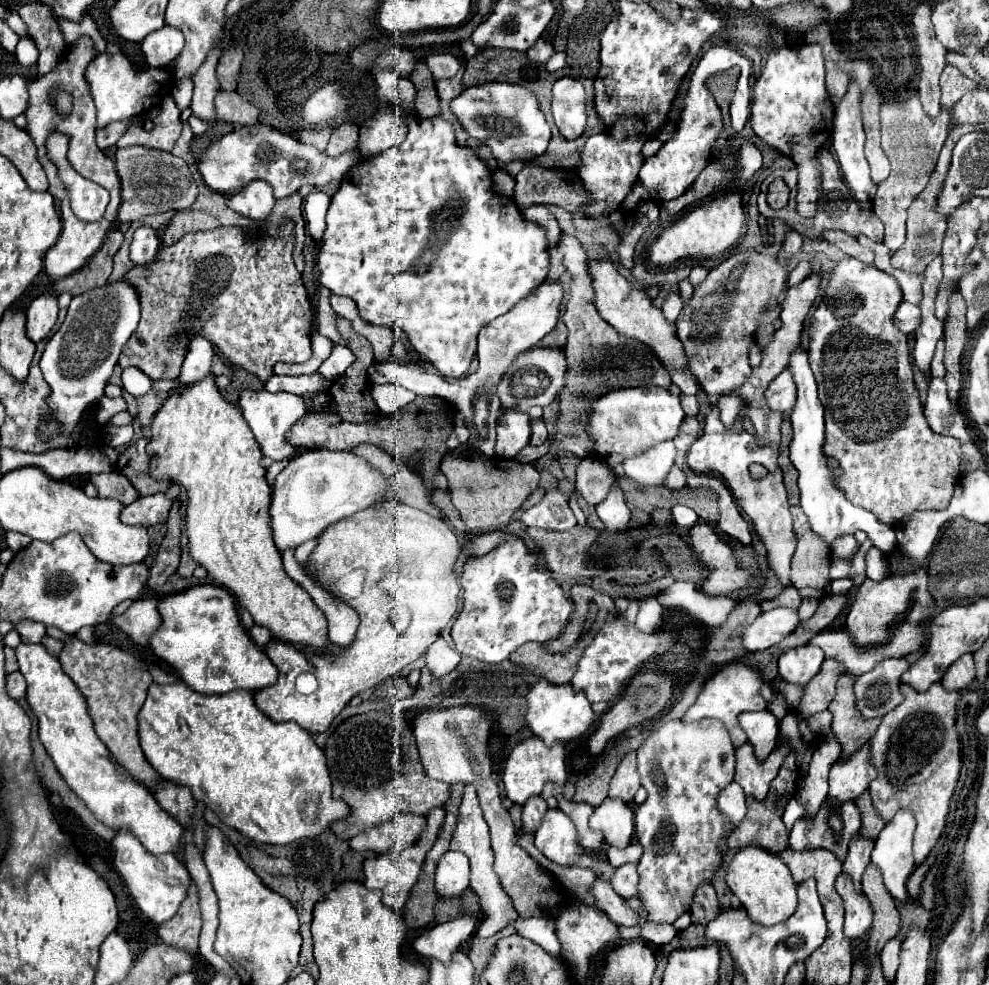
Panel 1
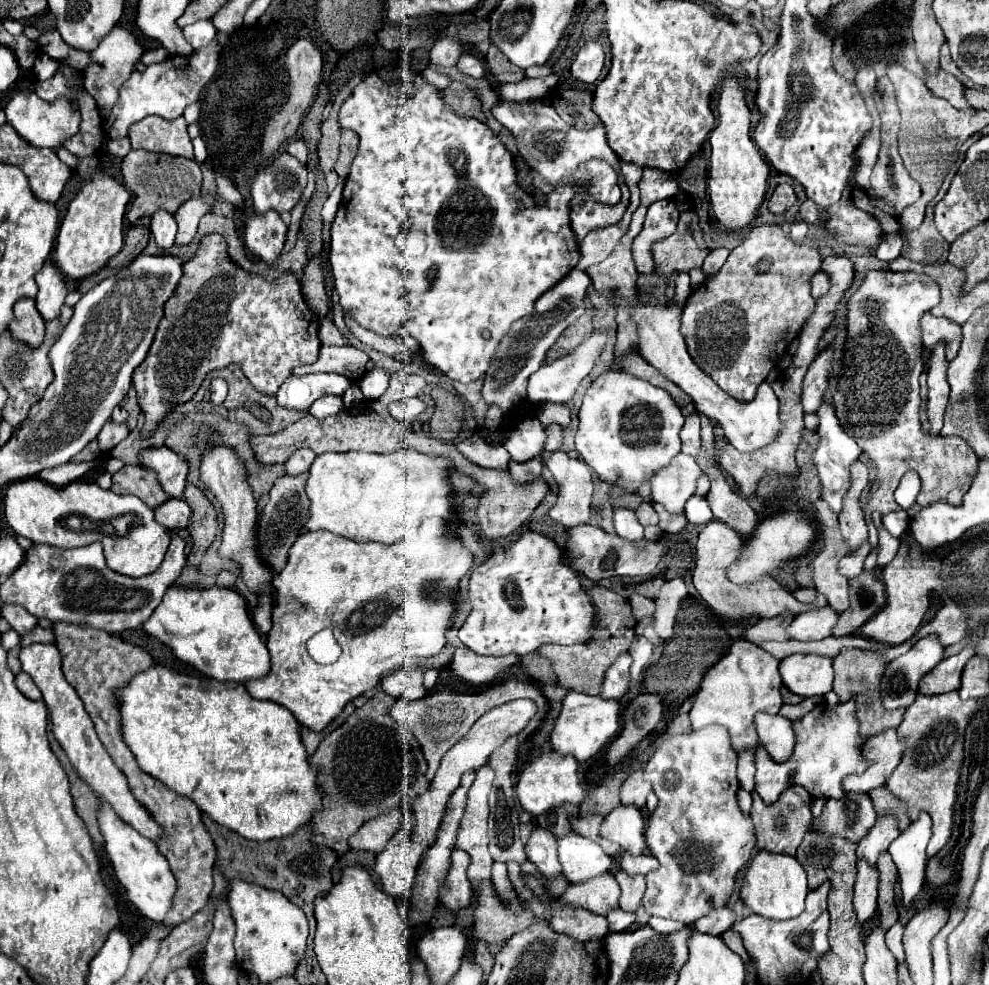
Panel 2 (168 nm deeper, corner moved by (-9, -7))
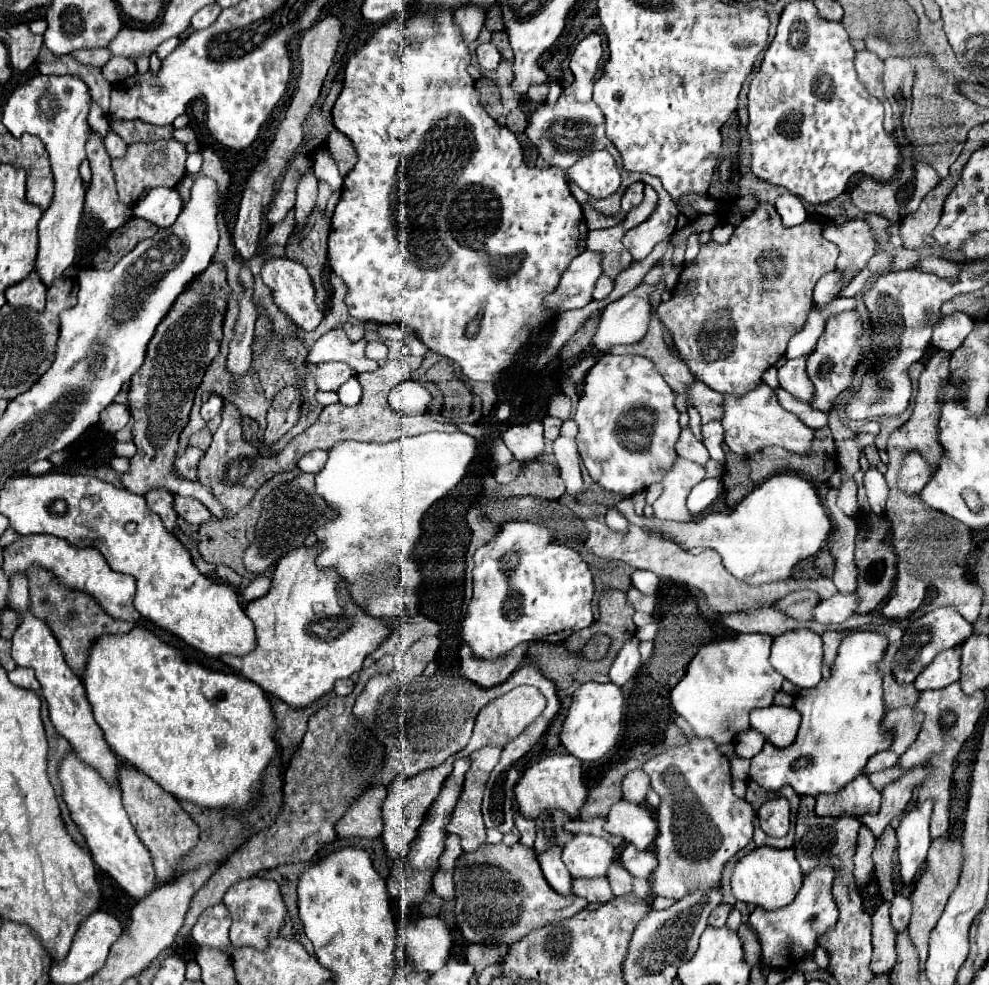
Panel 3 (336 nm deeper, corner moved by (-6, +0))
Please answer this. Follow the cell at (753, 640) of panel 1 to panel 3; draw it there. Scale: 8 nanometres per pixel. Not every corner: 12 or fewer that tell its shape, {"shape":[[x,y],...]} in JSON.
{"shape":[[841,594],[819,602],[813,620],[839,624],[855,614],[859,596]]}

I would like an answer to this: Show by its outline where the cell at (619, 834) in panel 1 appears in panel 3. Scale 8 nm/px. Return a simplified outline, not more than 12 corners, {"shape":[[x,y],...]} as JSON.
{"shape":[[617,802],[605,830],[647,850],[657,836],[653,812]]}

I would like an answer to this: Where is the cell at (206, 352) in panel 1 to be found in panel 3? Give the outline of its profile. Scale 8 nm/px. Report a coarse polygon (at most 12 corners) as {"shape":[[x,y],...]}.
{"shape":[[219,396],[201,406],[201,418],[211,420],[221,412]]}

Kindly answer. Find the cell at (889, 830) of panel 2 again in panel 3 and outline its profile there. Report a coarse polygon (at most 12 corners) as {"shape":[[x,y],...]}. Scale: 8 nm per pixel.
{"shape":[[927,766],[905,772],[881,792],[879,812],[865,814],[875,836],[905,810]]}

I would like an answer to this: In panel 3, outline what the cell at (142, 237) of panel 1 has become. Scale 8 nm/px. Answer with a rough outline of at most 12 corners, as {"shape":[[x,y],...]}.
{"shape":[[155,188],[133,214],[169,228],[183,208],[177,188]]}

